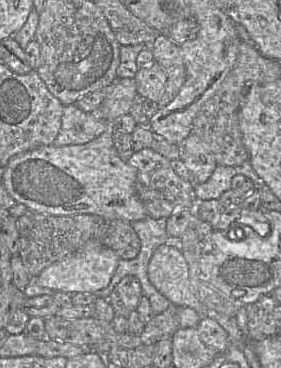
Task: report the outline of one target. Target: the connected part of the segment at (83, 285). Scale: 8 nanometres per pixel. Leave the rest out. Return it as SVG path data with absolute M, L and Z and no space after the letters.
M89 240L82 248L46 267L35 277L35 282L45 288L65 293L93 293L106 288L117 268L119 256L98 240Z

